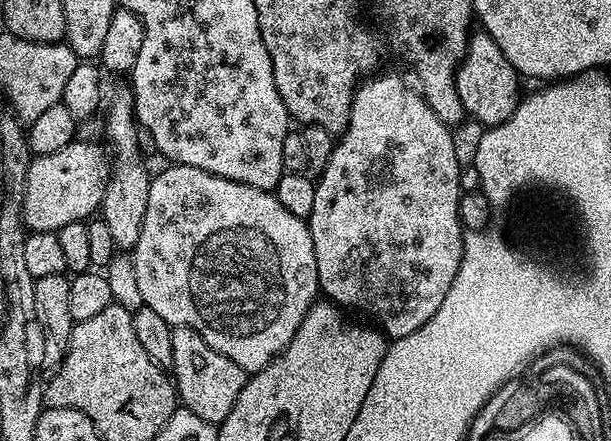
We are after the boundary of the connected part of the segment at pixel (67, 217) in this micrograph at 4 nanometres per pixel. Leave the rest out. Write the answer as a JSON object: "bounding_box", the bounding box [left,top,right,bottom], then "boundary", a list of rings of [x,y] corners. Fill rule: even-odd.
{"bounding_box":[23,139,112,233],"boundary":[[[76,139],[52,155],[33,158],[27,171],[26,198],[23,203],[23,223],[29,232],[57,233],[60,227],[86,221],[101,210],[112,165],[107,150],[99,145]]]}

